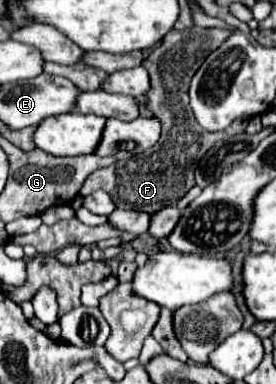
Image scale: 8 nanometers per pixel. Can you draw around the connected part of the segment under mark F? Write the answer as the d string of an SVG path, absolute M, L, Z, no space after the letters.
M192 25L182 31L168 31L164 41L142 63L148 69L152 83L150 91L146 93L148 109L160 119L162 137L152 149L134 155L132 161L118 161L106 169L94 171L80 189L82 197L94 193L96 189L104 189L112 195L118 209L136 209L154 215L168 205L176 205L194 187L196 165L216 141L226 139L228 135L208 133L198 127L198 121L188 107L188 85L208 53L218 49L226 39L228 29L204 29Z

